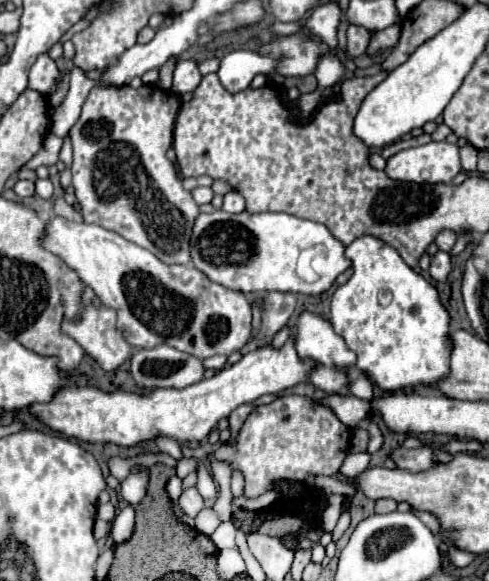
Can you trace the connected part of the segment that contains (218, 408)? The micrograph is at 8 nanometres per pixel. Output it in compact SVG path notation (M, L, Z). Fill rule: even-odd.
M290 332L284 346L262 346L242 356L234 366L218 370L212 378L180 390L158 388L148 394L140 394L126 390L104 392L94 386L68 386L56 392L56 396L46 404L32 404L30 412L52 430L84 442L112 442L124 448L134 448L142 442L164 436L176 440L180 446L188 446L190 442L202 442L218 420L228 416L234 408L254 402L262 394L280 394L300 382L308 382L310 372L316 366L318 362L312 358L300 360L296 352L296 334Z

